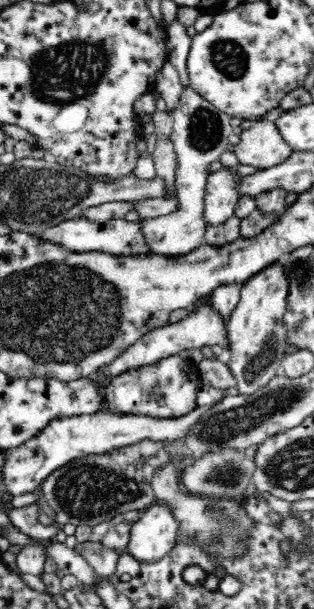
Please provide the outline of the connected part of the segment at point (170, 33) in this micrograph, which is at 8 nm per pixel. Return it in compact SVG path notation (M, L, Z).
M181 21L171 22L165 31L168 61L177 69L181 85L185 88L190 82L186 62L191 50L192 38L187 34L187 27Z

